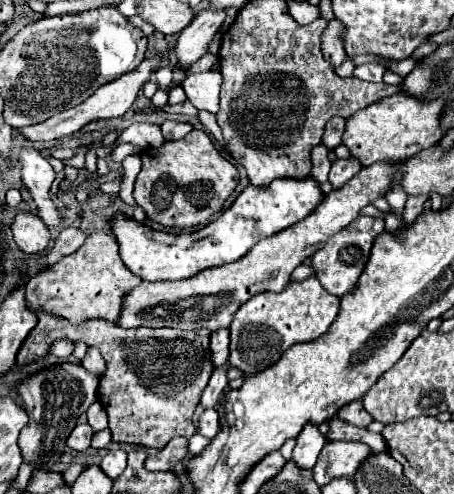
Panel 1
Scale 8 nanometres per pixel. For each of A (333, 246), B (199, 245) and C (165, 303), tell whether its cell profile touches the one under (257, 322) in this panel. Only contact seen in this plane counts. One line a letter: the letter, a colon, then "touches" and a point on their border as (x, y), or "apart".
A: touches (325, 288)
B: apart
C: touches (255, 296)

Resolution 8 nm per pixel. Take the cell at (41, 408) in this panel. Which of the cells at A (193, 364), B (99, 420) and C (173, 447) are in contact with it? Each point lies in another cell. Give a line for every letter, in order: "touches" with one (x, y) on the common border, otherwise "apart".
A: touches (97, 389)
B: touches (90, 405)
C: apart

